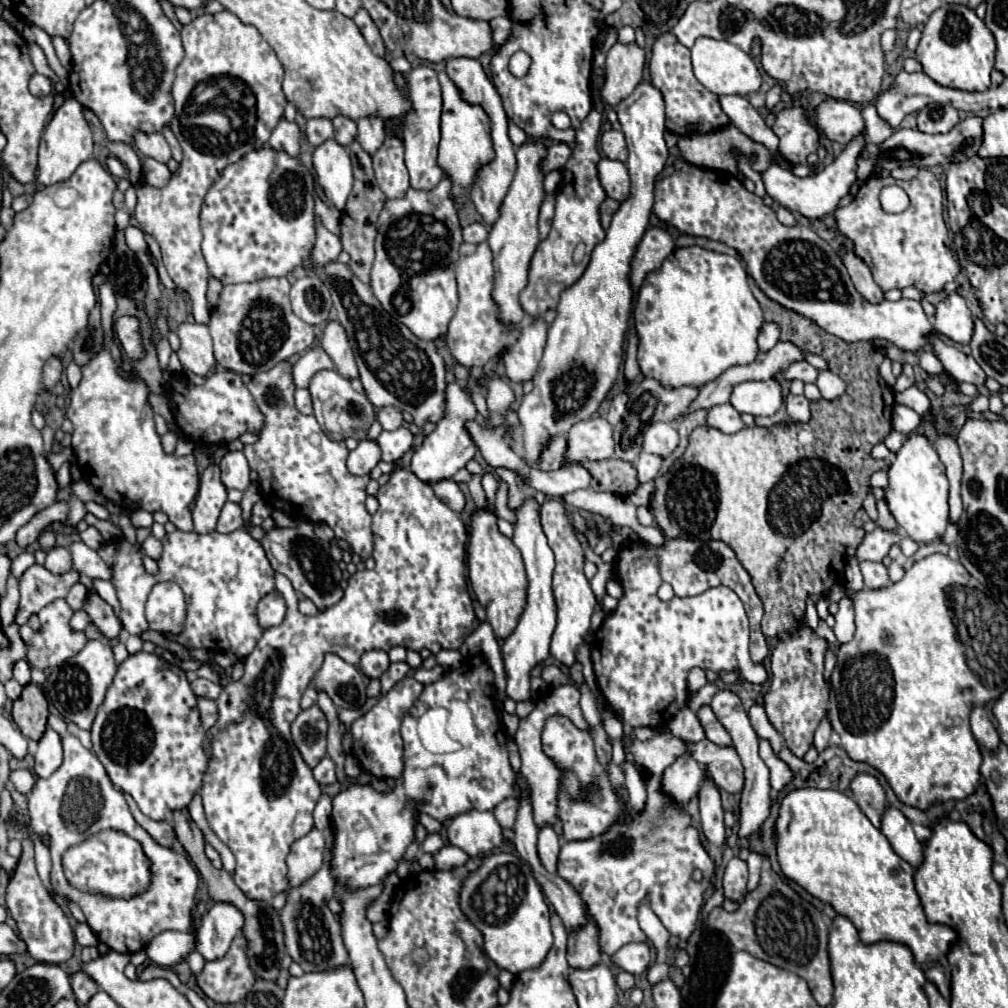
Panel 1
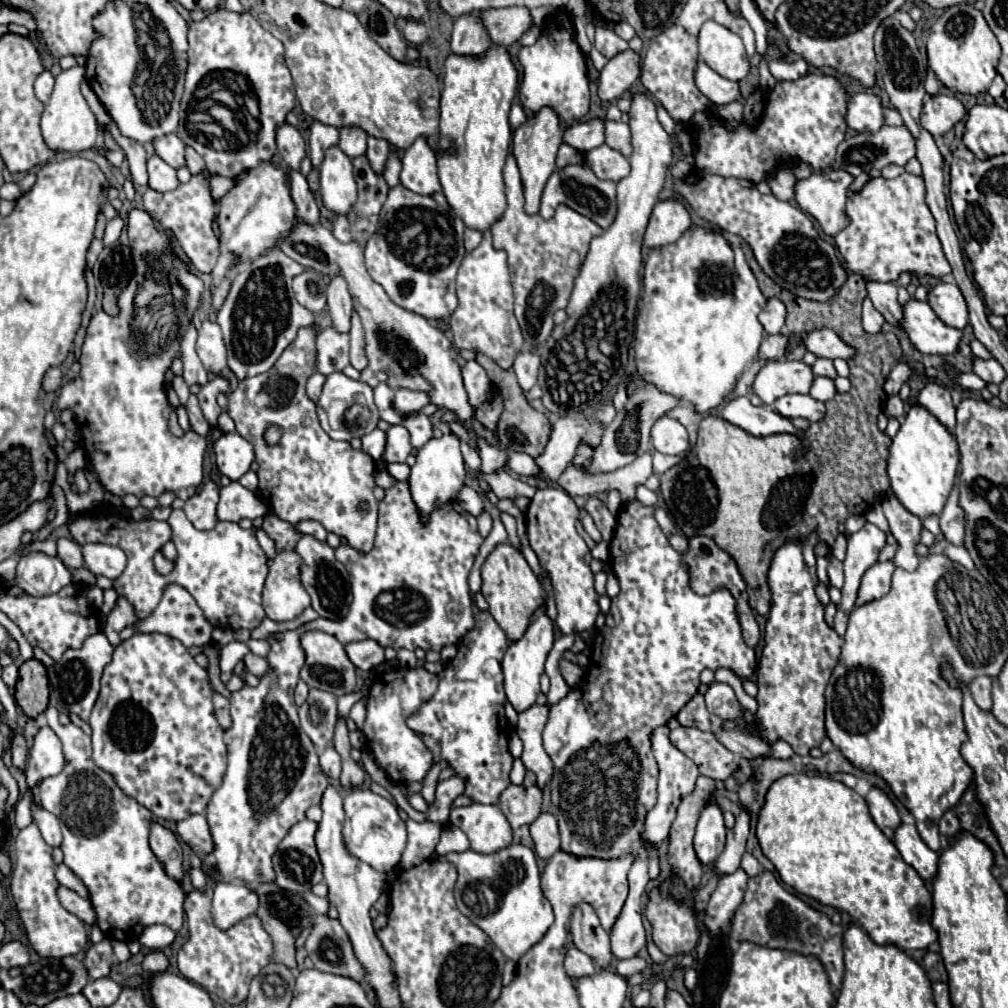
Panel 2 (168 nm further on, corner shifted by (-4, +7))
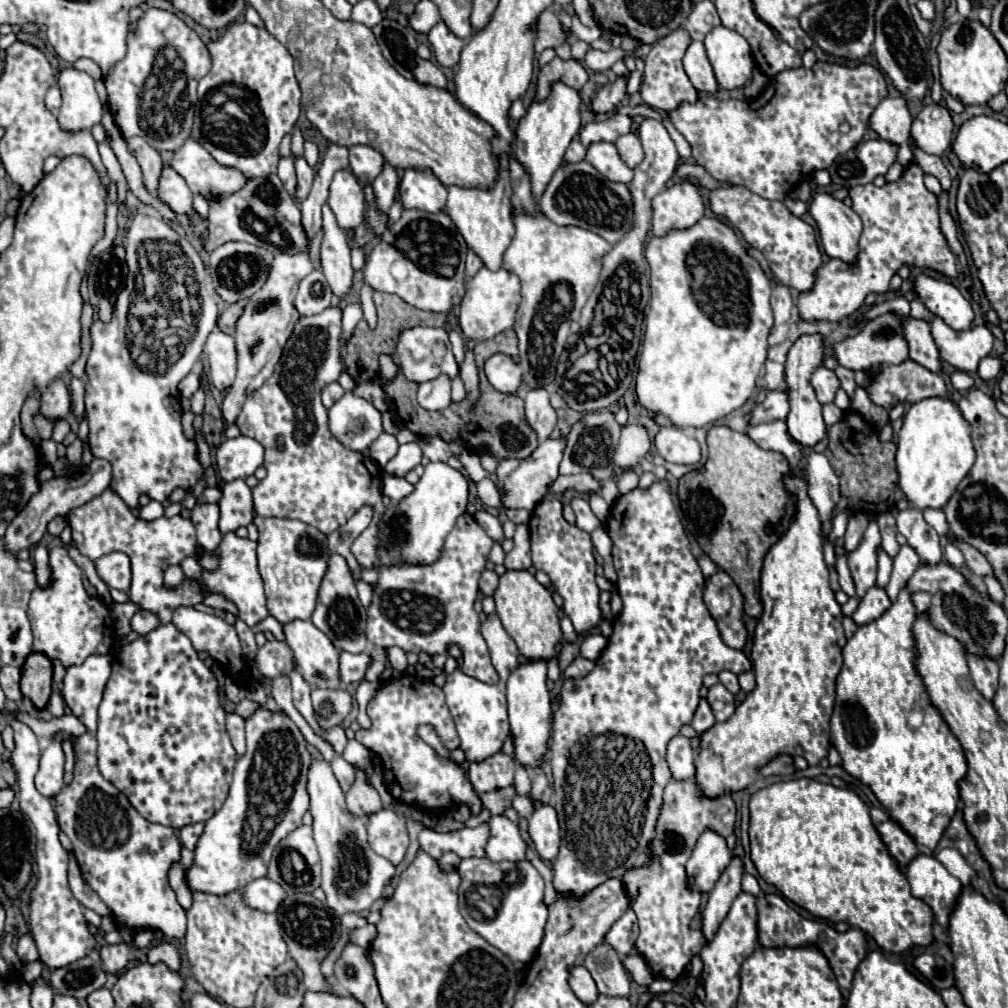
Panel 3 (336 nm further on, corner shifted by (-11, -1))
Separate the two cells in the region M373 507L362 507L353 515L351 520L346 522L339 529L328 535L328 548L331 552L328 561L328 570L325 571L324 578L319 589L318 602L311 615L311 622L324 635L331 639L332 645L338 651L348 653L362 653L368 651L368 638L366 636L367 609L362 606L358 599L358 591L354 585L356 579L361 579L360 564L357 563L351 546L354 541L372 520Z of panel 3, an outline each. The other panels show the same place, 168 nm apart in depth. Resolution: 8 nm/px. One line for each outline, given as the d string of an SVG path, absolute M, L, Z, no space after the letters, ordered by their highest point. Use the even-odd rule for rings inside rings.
M362 507L362 509L353 515L351 520L327 536L328 548L331 554L342 555L342 557L346 558L354 580L361 579L361 568L360 564L357 563L357 559L351 553L351 546L354 544L356 537L368 527L368 524L372 520L372 515L373 507Z
M331 554L328 561L328 570L319 589L318 602L311 615L311 622L324 635L331 639L332 645L338 651L348 653L362 653L368 651L368 638L366 636L367 609L358 599L355 580L351 575L351 569L347 565L346 558L342 555Z

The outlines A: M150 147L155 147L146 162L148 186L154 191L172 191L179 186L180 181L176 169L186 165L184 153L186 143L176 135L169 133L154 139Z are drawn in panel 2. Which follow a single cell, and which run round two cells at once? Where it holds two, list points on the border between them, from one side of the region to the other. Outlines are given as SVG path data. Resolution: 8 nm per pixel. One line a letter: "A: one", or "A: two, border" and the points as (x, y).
A: two, border (152, 153), (160, 156), (175, 169)

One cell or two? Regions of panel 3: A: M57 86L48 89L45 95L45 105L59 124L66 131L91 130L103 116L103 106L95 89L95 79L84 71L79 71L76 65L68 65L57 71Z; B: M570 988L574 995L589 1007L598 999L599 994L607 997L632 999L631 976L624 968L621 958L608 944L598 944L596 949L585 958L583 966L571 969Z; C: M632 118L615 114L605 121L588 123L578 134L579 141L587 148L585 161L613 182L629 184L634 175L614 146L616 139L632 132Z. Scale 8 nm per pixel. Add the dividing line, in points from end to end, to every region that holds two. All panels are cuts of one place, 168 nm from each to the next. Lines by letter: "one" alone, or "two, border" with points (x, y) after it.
A: two, border (57, 86), (61, 99), (57, 115)
B: two, border (583, 965), (592, 979), (599, 993)
C: two, border (613, 143), (594, 141), (586, 147)

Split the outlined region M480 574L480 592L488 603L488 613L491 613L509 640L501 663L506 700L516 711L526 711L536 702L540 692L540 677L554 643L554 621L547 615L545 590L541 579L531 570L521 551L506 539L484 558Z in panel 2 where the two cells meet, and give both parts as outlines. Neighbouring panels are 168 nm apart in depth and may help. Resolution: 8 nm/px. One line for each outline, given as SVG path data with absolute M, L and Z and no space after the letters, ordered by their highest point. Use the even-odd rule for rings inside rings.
M505 539L496 545L484 558L480 570L482 577L481 593L488 603L488 613L507 634L509 642L519 640L525 634L532 612L546 600L545 590L540 578L531 570L531 566L521 551Z
M543 602L535 612L532 612L525 634L517 641L509 642L507 652L503 657L501 668L504 676L506 700L516 711L526 711L535 704L540 692L540 677L544 673L547 656L553 648L554 621L547 615L547 603Z

